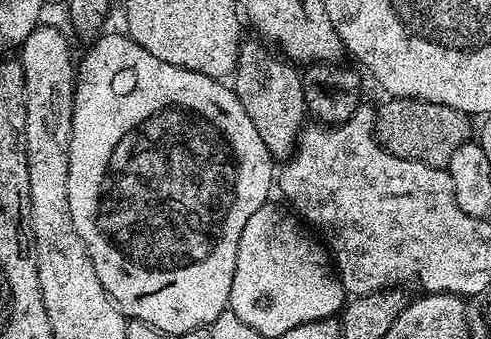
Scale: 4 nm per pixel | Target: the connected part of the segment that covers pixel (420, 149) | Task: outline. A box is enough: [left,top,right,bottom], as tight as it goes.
[375,97,471,168]

